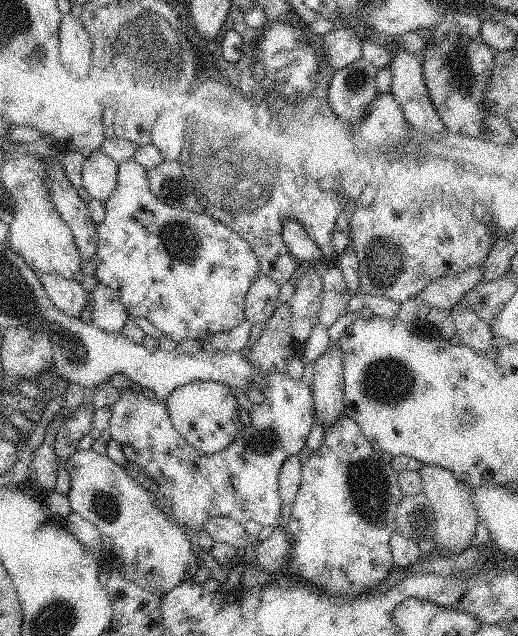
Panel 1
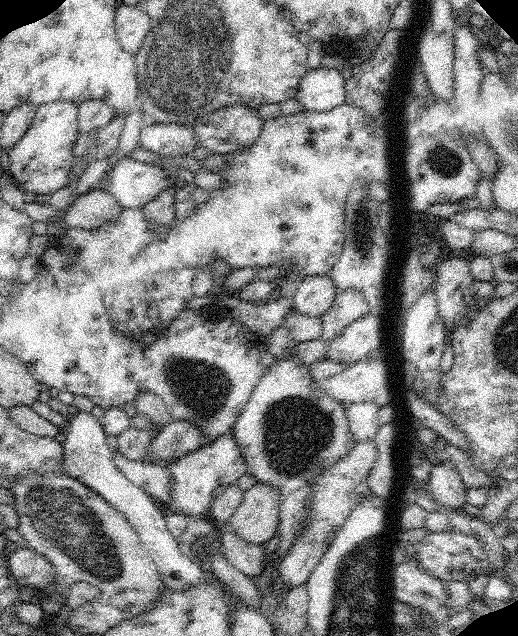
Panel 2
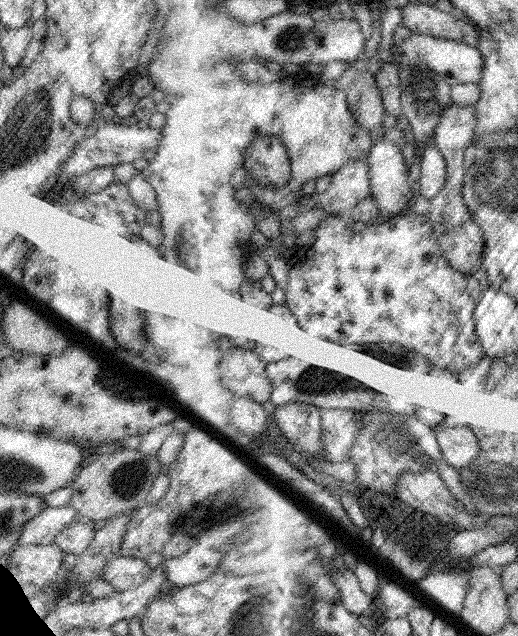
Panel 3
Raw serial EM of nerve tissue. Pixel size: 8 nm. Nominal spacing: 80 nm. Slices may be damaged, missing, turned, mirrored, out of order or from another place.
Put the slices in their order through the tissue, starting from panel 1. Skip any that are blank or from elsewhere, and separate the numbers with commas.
1, 3, 2

